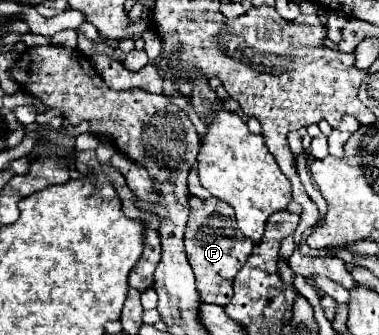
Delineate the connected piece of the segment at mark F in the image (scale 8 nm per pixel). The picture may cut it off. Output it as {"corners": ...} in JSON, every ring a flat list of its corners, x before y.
{"corners":[[197,196,189,198,189,222,185,228,185,250,187,250,189,264,197,278,197,290,205,304,225,306,229,298,233,296,233,286,231,286,233,276,237,274,237,270,241,270,241,266,249,258,255,244,249,242,249,238,245,238,237,228,231,232,223,230,223,224,219,220,231,220,231,222,235,220,233,208,227,202,219,198,209,198,209,200,201,200]]}

